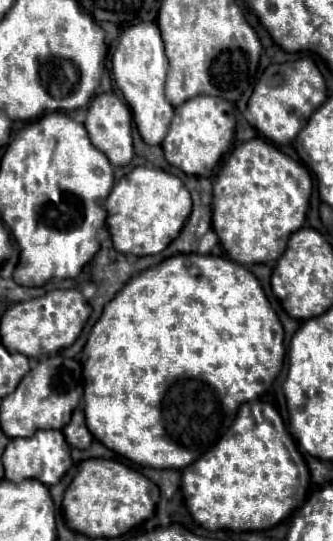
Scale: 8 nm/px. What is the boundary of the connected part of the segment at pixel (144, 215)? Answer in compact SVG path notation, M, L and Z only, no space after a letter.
M138 166L112 188L106 200L106 210L108 210L106 224L114 248L122 254L146 256L162 252L180 234L186 218L190 216L192 200L190 192L176 176L160 168Z

